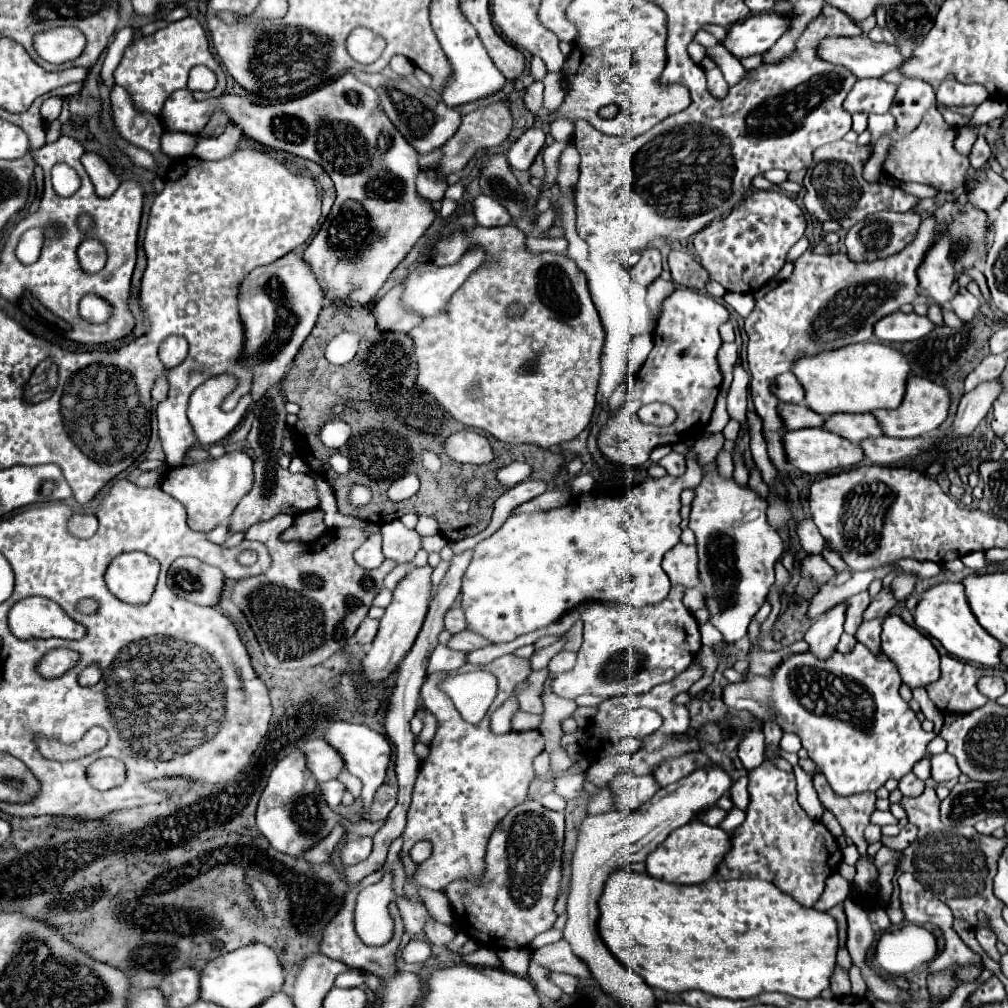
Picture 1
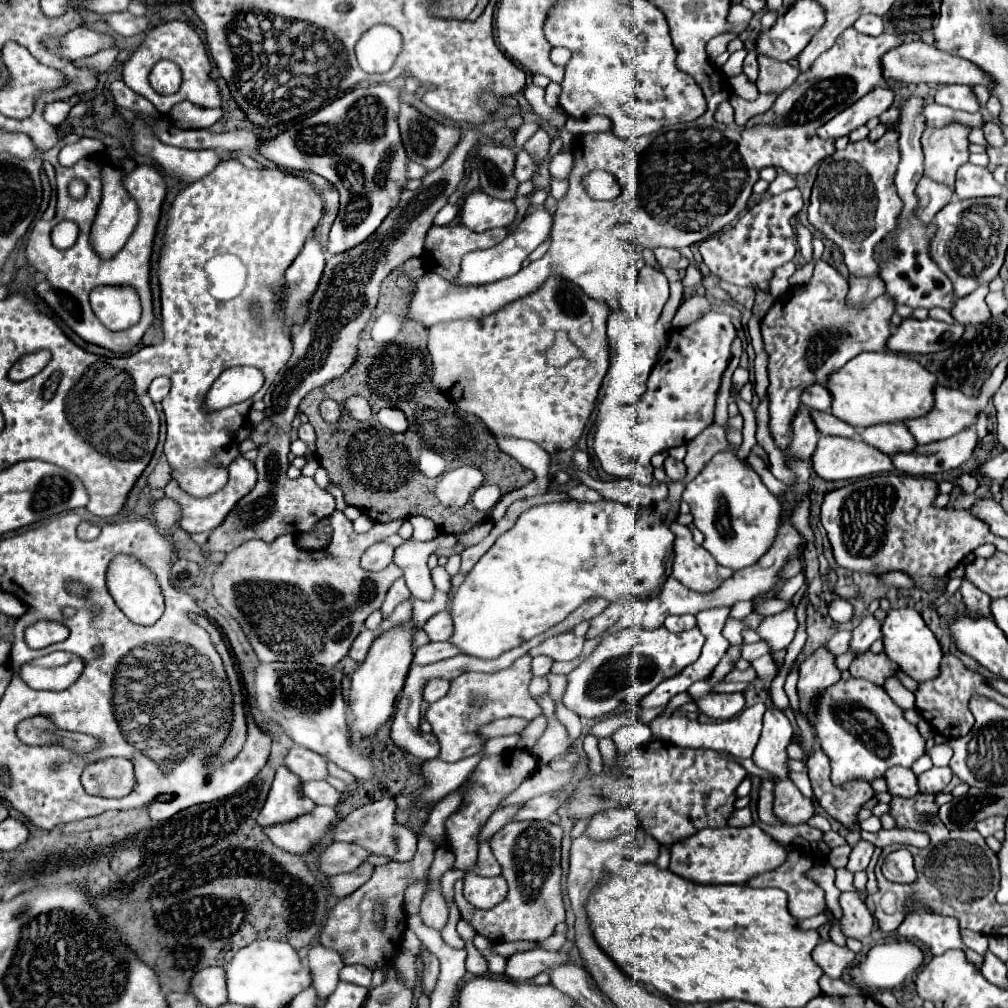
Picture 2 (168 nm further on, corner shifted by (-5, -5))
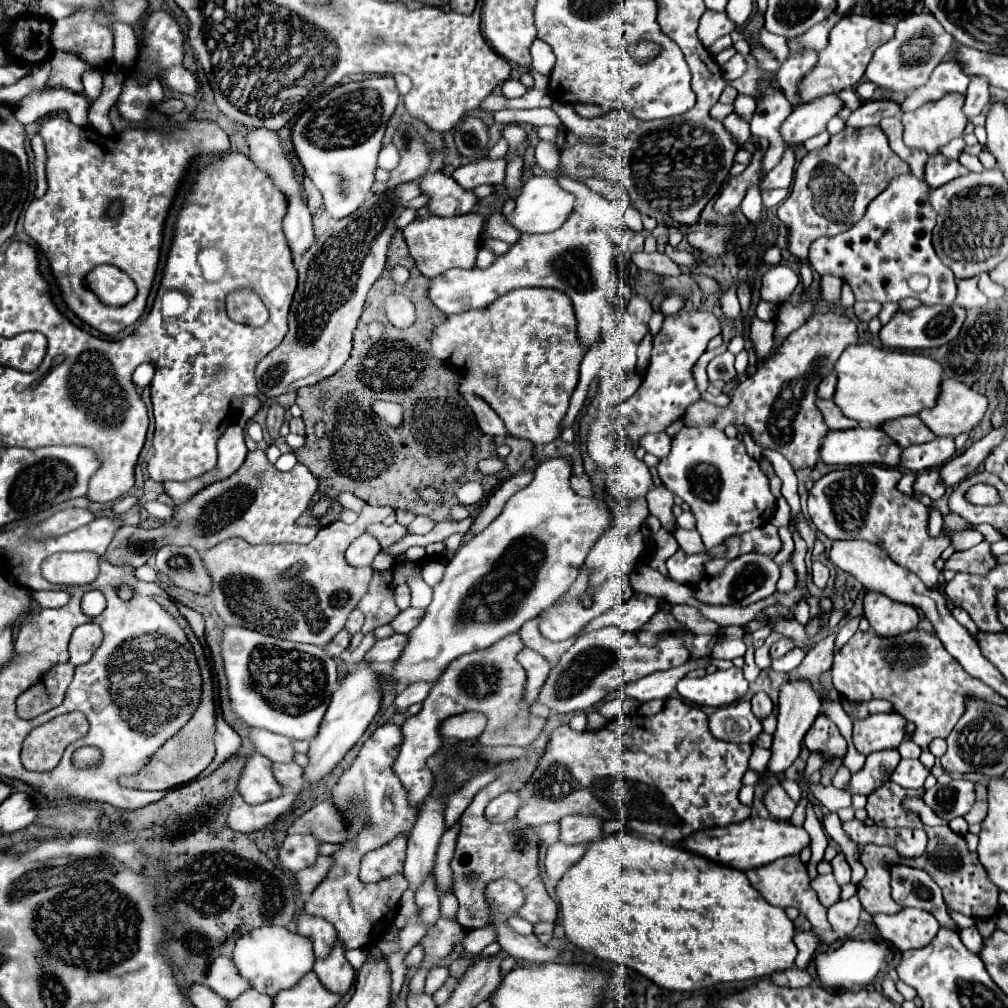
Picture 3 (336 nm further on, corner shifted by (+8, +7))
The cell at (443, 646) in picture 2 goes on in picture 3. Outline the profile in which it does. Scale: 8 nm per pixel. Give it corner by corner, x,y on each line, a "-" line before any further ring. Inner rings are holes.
393,634
389,638
383,638
383,640
377,640
373,644
371,650
367,650
365,654
365,662
369,664
391,664
399,658
403,646
407,644
407,636
403,634

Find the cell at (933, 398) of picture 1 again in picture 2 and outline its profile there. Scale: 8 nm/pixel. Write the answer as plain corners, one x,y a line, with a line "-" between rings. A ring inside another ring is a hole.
936,386
936,404
924,418
916,418
912,422
904,422
918,444
928,444
936,440
950,438
970,426
976,414
984,408
980,398
964,396
960,390

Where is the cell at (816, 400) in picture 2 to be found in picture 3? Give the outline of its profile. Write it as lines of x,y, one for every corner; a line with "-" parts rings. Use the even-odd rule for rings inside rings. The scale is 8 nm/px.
835,374
825,376
825,378
821,380
821,384
819,384
819,398
833,398
833,394
835,394
835,386
837,386
837,378
835,378

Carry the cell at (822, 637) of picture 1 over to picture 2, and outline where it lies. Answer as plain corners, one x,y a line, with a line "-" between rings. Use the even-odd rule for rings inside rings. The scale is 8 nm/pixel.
822,644
814,654
810,654
800,664
800,680
798,680
798,694
800,694
800,710
808,718
814,710
814,702
820,692
836,684
840,680
840,670
836,666
836,656

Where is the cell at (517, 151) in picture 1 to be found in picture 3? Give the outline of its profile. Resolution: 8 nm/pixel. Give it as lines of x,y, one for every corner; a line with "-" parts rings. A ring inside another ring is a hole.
477,160
457,168
451,178
465,190
473,190
481,184
503,184
505,160

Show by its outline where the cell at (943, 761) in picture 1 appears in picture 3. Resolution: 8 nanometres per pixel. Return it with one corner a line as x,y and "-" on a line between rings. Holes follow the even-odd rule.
901,760
891,774
891,780
903,788
921,788
929,770
919,760

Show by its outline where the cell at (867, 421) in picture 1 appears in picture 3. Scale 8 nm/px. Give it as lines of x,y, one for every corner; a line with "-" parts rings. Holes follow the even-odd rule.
911,416
911,418
899,418
895,422
887,422
883,424
885,434
889,434
901,448
913,446
913,444
923,444
923,442
931,442
931,438
937,438
931,430
927,430
927,426
923,424
923,420
919,416

